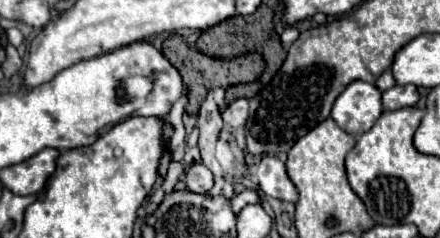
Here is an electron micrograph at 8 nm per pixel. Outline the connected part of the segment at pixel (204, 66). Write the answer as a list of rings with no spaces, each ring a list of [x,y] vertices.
[[[179,34],[169,36],[163,42],[163,48],[161,50],[169,58],[169,62],[181,72],[183,82],[189,88],[189,104],[185,108],[189,114],[197,114],[199,112],[199,106],[205,100],[207,90],[211,90],[215,86],[227,88],[227,86],[233,86],[233,84],[255,82],[255,80],[259,80],[259,76],[265,70],[265,58],[261,54],[257,54],[257,52],[249,52],[249,54],[243,54],[243,56],[235,56],[231,60],[227,60],[227,58],[211,58],[211,56],[199,52],[197,48],[187,46]]]

